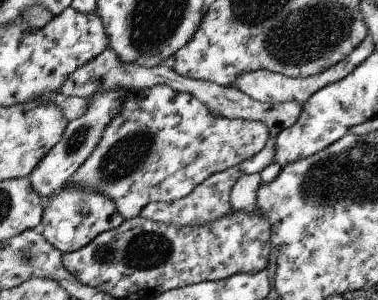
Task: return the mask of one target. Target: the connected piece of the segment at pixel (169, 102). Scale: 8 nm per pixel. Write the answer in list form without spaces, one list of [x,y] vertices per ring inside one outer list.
[[[167,85],[145,90],[125,91],[120,112],[108,124],[102,138],[85,163],[71,176],[69,185],[87,187],[113,200],[125,219],[139,216],[149,203],[173,203],[195,190],[213,173],[236,166],[259,152],[267,140],[267,127],[261,121],[229,119],[214,115],[196,97],[180,93]]]

